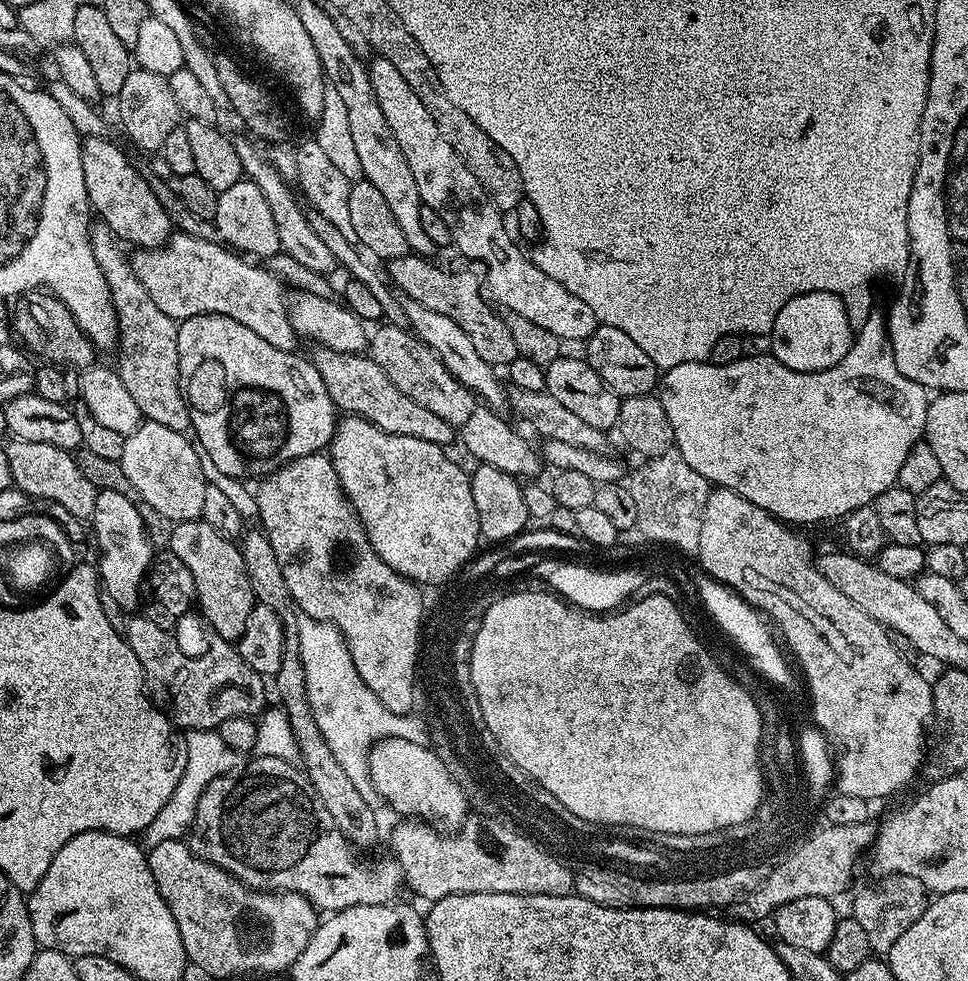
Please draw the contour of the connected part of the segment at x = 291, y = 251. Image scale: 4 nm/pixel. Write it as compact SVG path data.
M235 135L232 145L238 153L238 158L242 161L245 177L252 180L256 186L266 194L266 202L270 202L270 210L274 214L274 222L278 226L278 242L282 252L290 255L297 262L302 262L307 269L323 274L331 274L338 265L334 254L329 247L322 242L321 238L315 234L313 226L308 221L309 213L305 205L296 201L296 196L288 186L289 181L281 175L275 165L264 155L258 152L257 148L246 138Z

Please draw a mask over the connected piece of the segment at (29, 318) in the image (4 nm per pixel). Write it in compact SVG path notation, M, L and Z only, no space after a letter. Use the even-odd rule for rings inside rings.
M33 290L19 297L15 304L10 318L13 331L15 333L22 331L25 344L32 351L44 357L42 359L57 366L74 364L80 370L85 370L95 363L96 349L92 341L78 326L69 308L56 296L42 290Z

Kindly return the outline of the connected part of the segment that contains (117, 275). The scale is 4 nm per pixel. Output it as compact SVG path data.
M102 222L93 223L88 237L116 311L116 335L120 348L120 357L114 363L116 372L126 390L130 390L145 421L153 420L162 426L170 426L170 430L187 433L192 426L192 411L188 408L180 378L177 321L162 314L154 298L146 294L146 286L138 282L138 274L134 274L126 252L124 256L125 249L114 239L110 226Z

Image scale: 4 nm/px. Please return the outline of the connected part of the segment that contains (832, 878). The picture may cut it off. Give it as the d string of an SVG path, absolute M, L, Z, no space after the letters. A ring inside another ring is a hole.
M872 822L858 826L832 824L832 832L826 829L824 836L816 836L804 852L796 852L796 856L792 856L792 860L788 860L788 864L784 864L784 868L780 868L780 872L776 872L776 876L772 876L772 880L768 880L768 884L764 884L752 900L748 900L748 907L744 904L731 905L731 915L741 922L756 922L752 920L764 920L767 916L769 919L775 909L786 902L795 902L797 898L836 898L839 892L847 890L856 872L856 859L871 849L877 831L877 825Z

